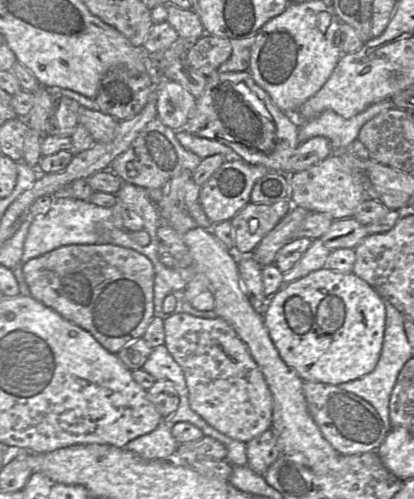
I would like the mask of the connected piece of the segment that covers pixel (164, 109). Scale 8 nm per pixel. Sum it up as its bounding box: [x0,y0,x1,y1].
[156,76,196,131]

